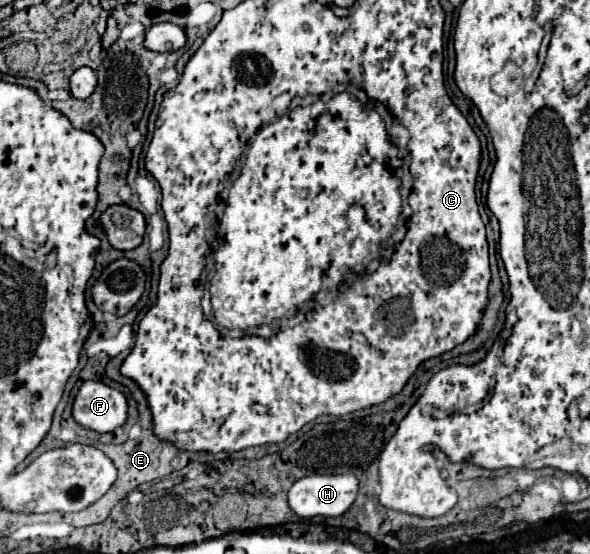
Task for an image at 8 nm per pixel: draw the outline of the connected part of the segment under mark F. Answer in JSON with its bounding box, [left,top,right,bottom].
[73,382,127,432]

